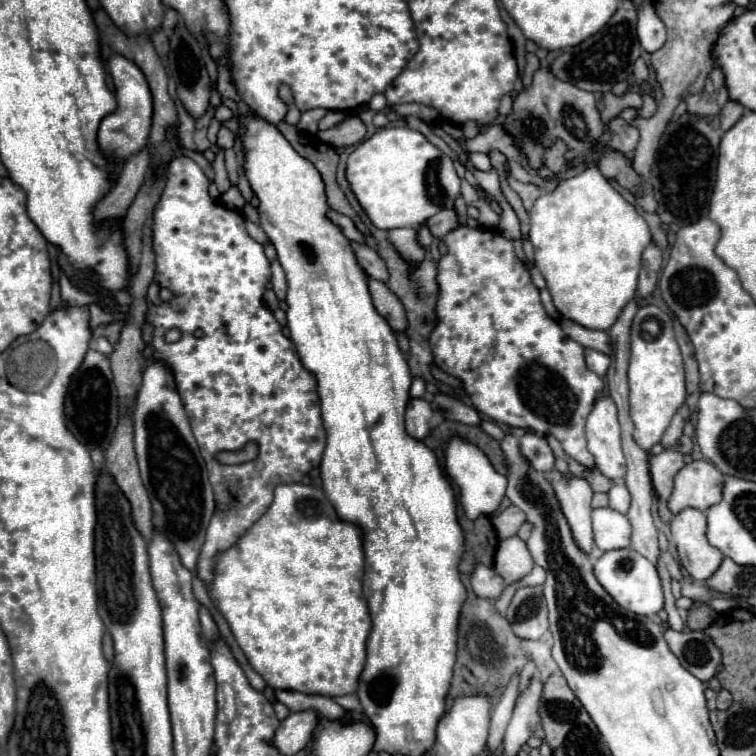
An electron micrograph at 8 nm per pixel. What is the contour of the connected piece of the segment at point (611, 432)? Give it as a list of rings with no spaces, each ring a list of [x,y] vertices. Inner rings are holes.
[[[610,396],[596,400],[586,420],[588,450],[596,458],[596,468],[612,478],[620,480],[626,474],[626,460],[620,446],[620,424],[618,410]]]

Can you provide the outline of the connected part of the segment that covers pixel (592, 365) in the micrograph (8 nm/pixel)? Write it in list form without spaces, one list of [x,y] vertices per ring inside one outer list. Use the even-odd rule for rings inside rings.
[[[586,348],[586,350],[584,350],[584,358],[586,358],[586,366],[588,366],[592,372],[596,372],[598,376],[604,376],[604,374],[606,374],[606,370],[608,370],[608,366],[610,366],[610,356],[606,356],[606,354],[598,352],[598,350]]]

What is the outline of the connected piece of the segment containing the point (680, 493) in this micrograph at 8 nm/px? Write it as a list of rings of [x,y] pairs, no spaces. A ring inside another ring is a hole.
[[[694,460],[686,464],[674,476],[674,490],[668,498],[668,510],[672,514],[682,512],[684,508],[708,510],[710,506],[722,500],[722,482],[724,476],[706,460]]]

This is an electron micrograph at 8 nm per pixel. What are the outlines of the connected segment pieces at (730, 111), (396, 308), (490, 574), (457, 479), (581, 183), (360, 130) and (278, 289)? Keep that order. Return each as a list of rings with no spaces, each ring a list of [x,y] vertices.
[[[728,100],[720,112],[720,130],[726,132],[726,128],[732,128],[742,114],[744,114],[744,106],[740,102]]]
[[[368,278],[368,290],[372,296],[374,308],[390,324],[390,328],[394,332],[404,332],[406,330],[406,316],[404,316],[404,308],[400,304],[400,300],[386,288],[384,282],[374,280],[374,278]]]
[[[484,564],[474,566],[474,572],[470,574],[470,584],[472,590],[482,598],[498,598],[504,590],[504,584],[502,580],[498,580],[498,574]]]
[[[454,436],[448,440],[448,448],[444,452],[444,468],[446,474],[452,478],[452,482],[460,488],[460,504],[464,508],[464,514],[468,520],[476,520],[478,516],[488,516],[498,510],[504,492],[506,492],[506,476],[498,474],[494,466],[490,464],[488,456],[472,442],[466,442],[460,436]]]
[[[588,166],[582,174],[562,180],[556,190],[542,194],[530,210],[530,242],[534,246],[534,262],[542,272],[552,300],[564,318],[584,328],[608,330],[618,312],[630,302],[638,286],[640,256],[650,244],[652,234],[646,220],[628,204],[600,174],[596,166]]]
[[[348,116],[340,124],[318,132],[318,138],[334,148],[340,148],[340,146],[346,148],[346,146],[358,144],[364,136],[366,136],[366,126],[356,116]]]
[[[278,260],[272,262],[272,288],[274,288],[276,296],[278,296],[278,300],[286,298],[286,274],[284,274]]]

